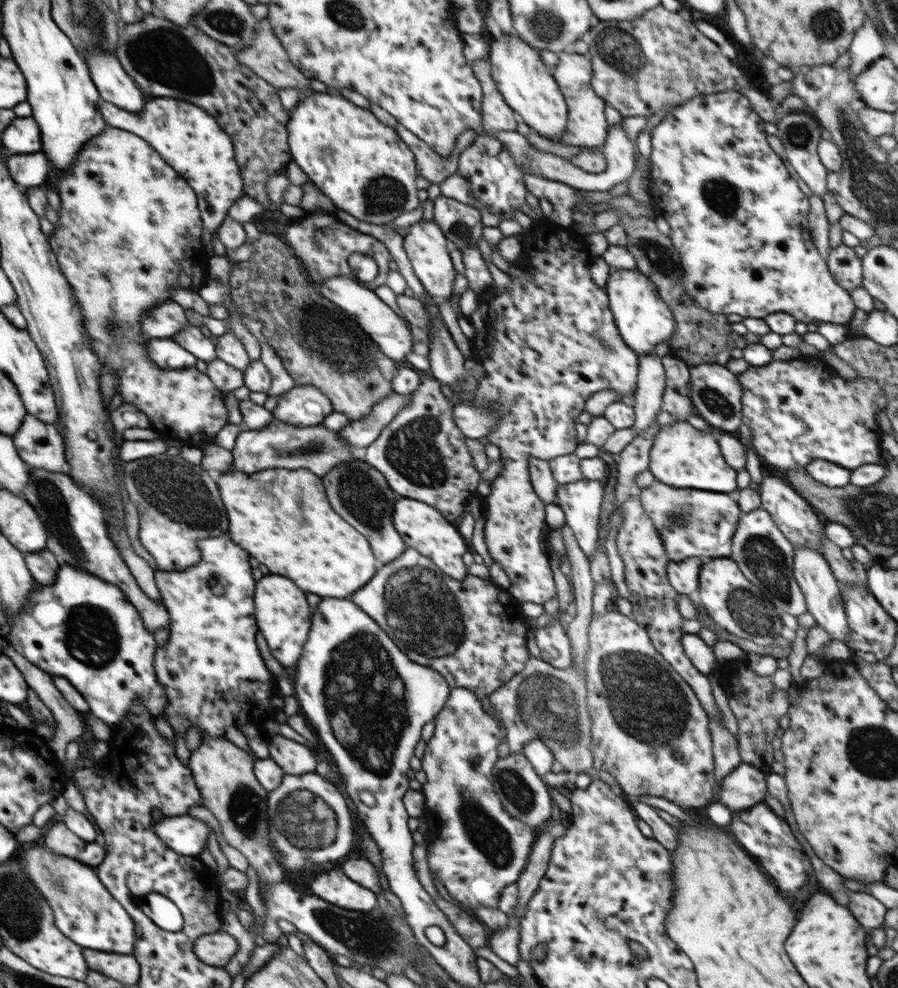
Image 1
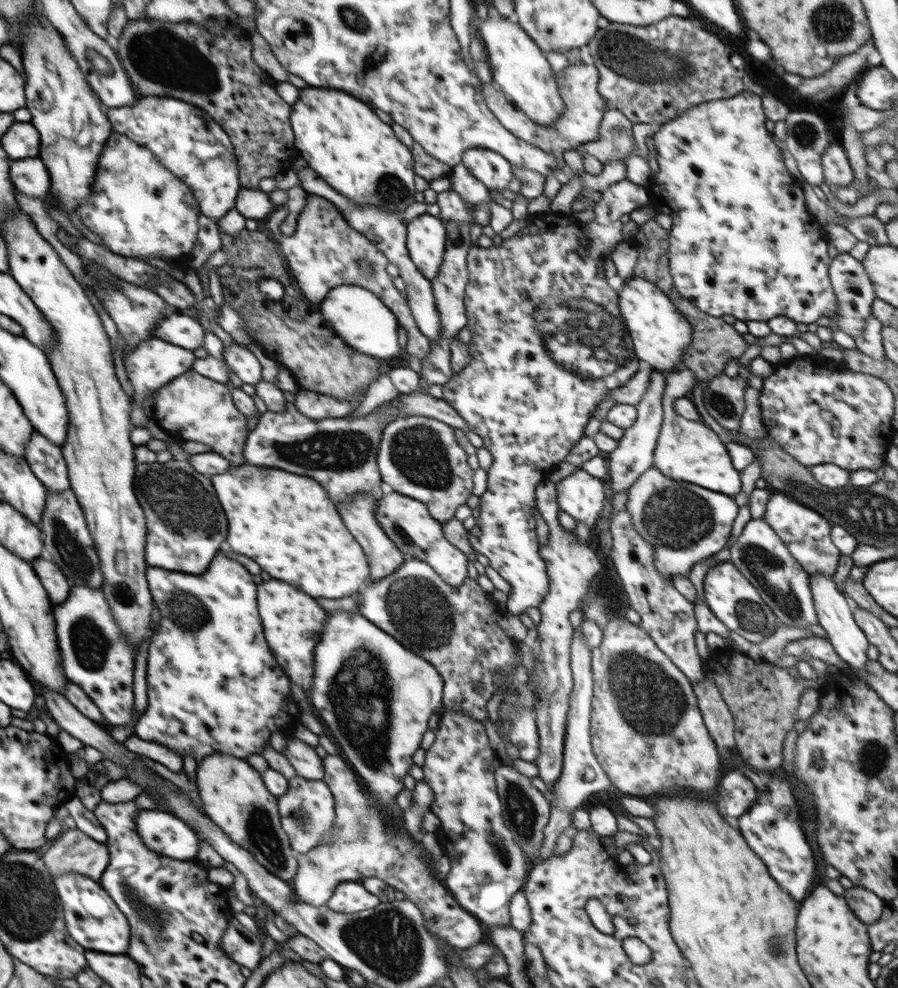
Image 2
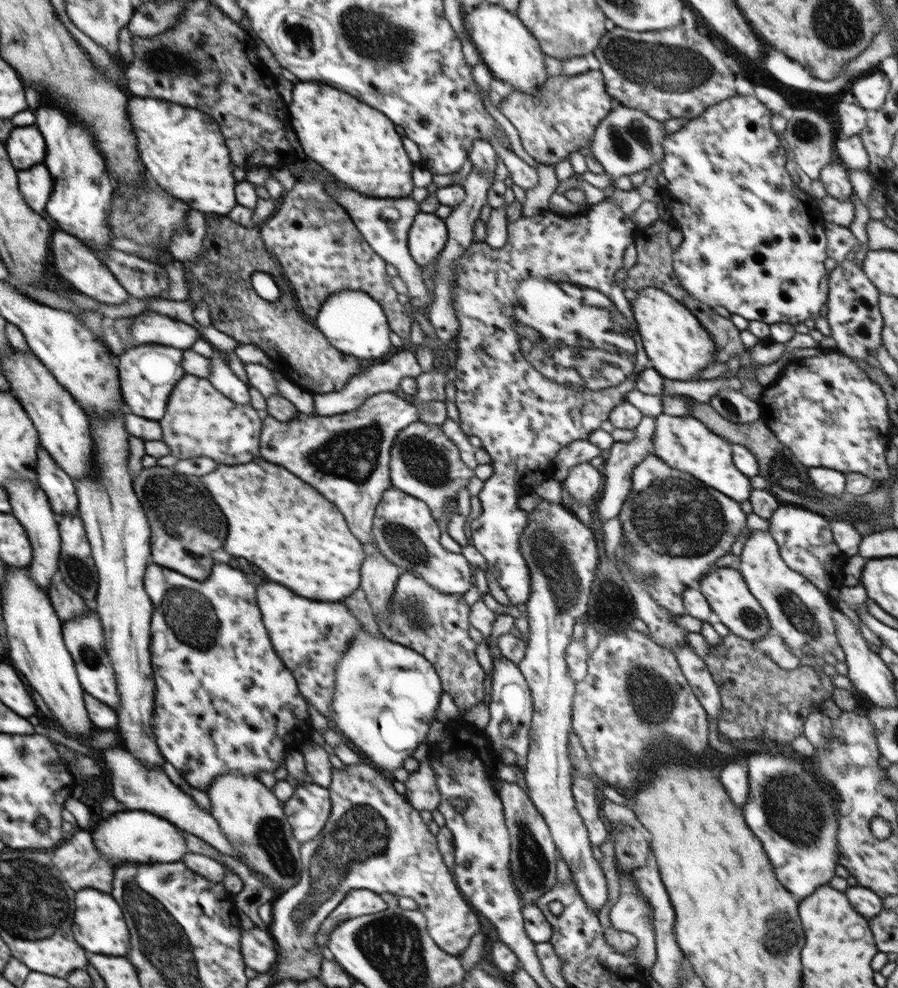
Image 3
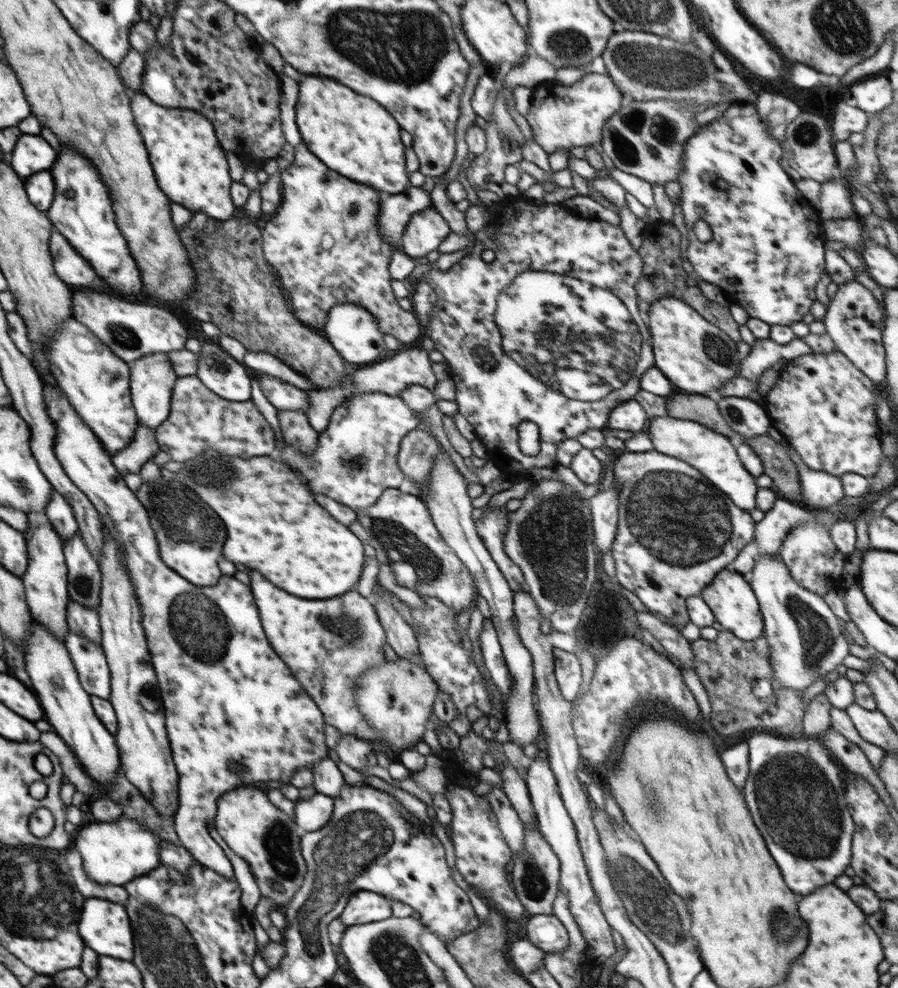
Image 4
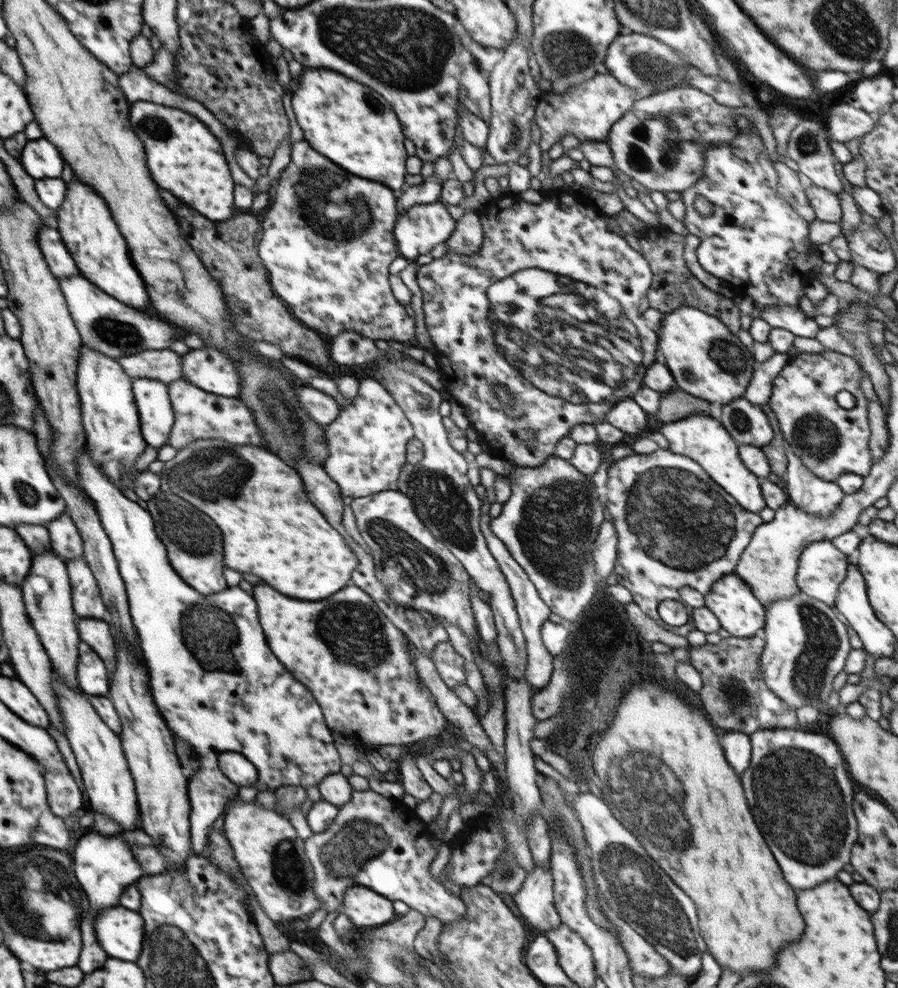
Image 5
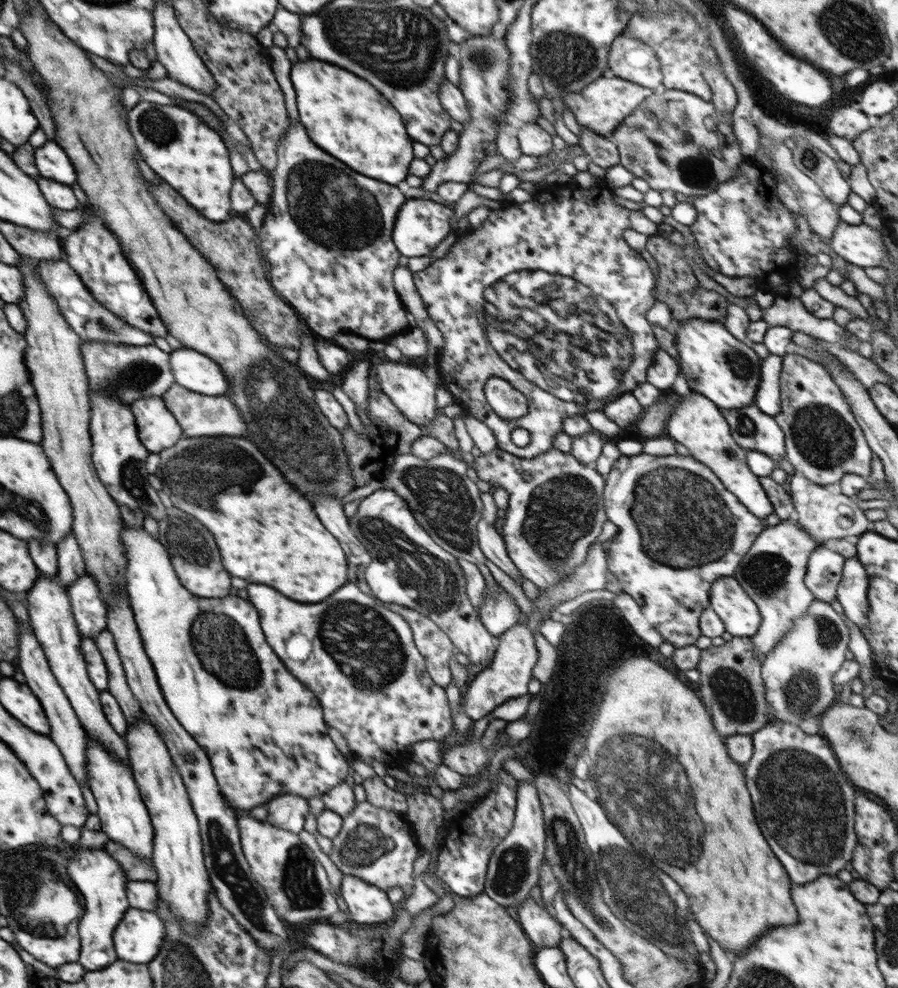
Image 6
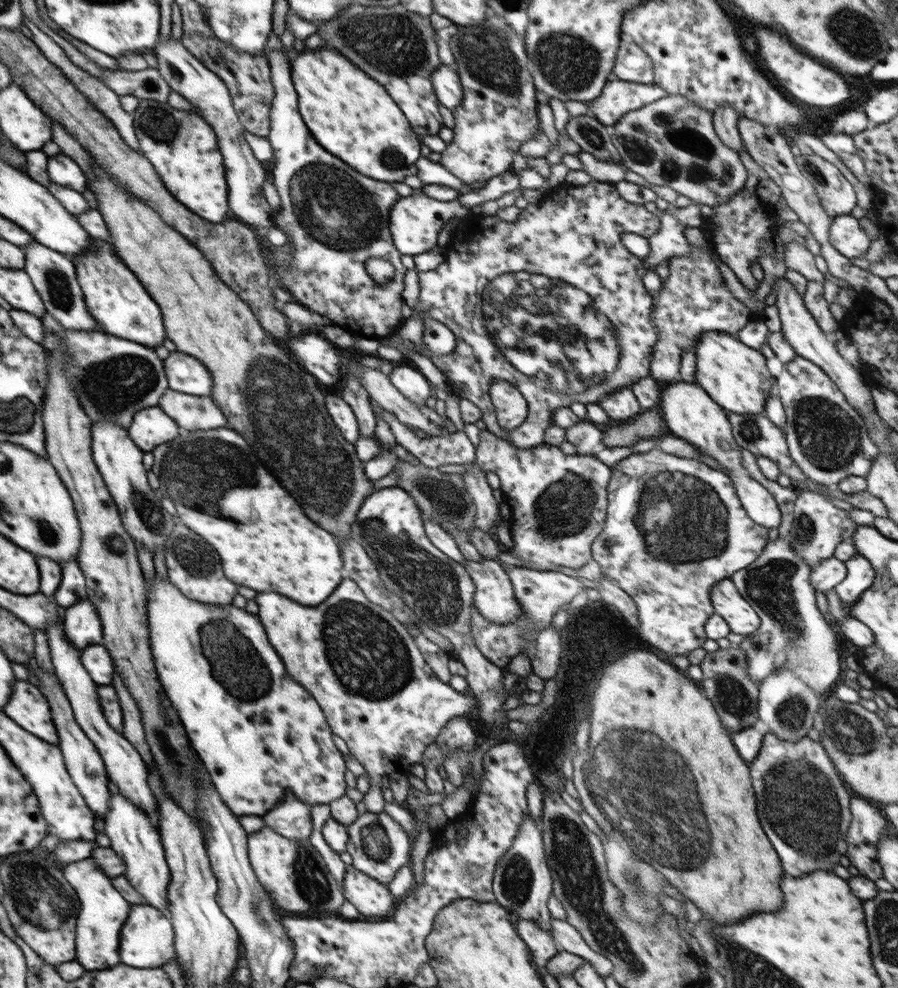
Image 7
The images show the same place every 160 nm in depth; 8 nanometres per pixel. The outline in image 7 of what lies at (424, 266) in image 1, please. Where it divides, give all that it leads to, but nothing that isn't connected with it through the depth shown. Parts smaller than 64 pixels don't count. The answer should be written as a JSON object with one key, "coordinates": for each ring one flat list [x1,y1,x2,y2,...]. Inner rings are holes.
{"coordinates":[[416,193,406,197,398,197,398,200,390,210,389,229,393,238,396,250,402,255,416,256,422,252,428,252,438,246,438,234,444,224,450,219,466,217,472,210,462,208,462,203,458,199,450,202,442,202,435,198,430,198,427,194]]}

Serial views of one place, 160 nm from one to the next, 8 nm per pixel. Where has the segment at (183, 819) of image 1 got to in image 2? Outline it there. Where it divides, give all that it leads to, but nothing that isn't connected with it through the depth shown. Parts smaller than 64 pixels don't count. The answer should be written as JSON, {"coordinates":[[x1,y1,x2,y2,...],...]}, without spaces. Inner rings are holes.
{"coordinates":[[140,810,135,816,135,827,150,850,180,861,196,861,200,851,198,834,166,810]]}

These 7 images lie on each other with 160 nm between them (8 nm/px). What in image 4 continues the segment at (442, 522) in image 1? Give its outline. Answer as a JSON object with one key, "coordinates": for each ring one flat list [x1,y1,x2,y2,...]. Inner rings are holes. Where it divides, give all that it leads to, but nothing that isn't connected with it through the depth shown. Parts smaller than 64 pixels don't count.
{"coordinates":[[386,489,382,496,369,506,362,509,358,514,360,521,367,522,368,530,371,538,370,544,376,550,376,558,382,564,388,564,392,572,396,576,396,582,410,590,416,590,423,596,434,596,440,602,449,606,455,612,461,613,474,603,477,596,477,589,472,575,469,573,468,567,462,564,462,561,454,554,454,552,446,545,441,534,433,523,432,517,429,515,428,509,420,497,412,494,405,494,400,489]]}

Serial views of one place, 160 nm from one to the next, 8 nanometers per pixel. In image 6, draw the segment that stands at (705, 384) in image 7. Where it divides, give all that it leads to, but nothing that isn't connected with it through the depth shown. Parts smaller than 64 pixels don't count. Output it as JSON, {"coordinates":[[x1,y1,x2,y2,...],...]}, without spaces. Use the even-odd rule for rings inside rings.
{"coordinates":[[702,318,686,319,678,324,674,335,677,338,676,347,680,355,680,362,675,363,682,368,692,391,703,394,720,409,742,408,754,403,760,382,762,359,755,350,730,334,722,321]]}

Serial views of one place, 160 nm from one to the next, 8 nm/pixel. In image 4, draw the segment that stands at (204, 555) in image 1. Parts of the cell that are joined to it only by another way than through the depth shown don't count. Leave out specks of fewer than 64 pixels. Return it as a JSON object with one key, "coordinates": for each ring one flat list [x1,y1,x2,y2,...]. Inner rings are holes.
{"coordinates":[[44,386,44,396,46,412,56,428,54,452,58,462,68,479,96,507,103,526,114,534,121,551,119,558,134,585,141,606,141,623,160,687,167,735,179,774,179,807,174,816,174,830,181,845,200,864,226,878,236,879,230,860,208,832,208,820,215,818,221,794,237,786,266,784,270,780,290,783,297,770,312,769,317,762,328,757,330,752,324,741,325,720,322,711,296,681,288,665,270,648,262,632,258,608,250,588,232,576,222,576,212,588,196,586,166,566,158,551,155,532,150,527,148,511,136,493,126,486,104,445,74,411,62,391]]}

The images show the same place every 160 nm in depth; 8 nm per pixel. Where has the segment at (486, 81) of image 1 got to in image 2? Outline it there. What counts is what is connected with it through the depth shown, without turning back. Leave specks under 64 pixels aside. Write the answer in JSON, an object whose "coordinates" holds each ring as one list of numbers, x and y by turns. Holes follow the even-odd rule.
{"coordinates":[[582,62,578,65,568,64,568,67,556,73,556,80,564,110,550,126,535,123,526,113,512,104,502,91,494,89,492,83,483,84,483,97,487,107,506,130,528,144,541,148,544,152,550,152,557,162,564,162,564,152,576,149,581,144,592,142,599,137,600,123,610,106,597,89,599,72,595,65,586,65]]}

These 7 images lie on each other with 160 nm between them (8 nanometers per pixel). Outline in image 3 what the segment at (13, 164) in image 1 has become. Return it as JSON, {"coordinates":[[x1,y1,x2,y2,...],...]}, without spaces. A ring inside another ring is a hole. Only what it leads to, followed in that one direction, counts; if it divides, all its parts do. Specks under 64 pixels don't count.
{"coordinates":[[43,162,38,163,26,170,18,170,17,177,25,202,32,210,44,214,53,192,53,178,48,167]]}

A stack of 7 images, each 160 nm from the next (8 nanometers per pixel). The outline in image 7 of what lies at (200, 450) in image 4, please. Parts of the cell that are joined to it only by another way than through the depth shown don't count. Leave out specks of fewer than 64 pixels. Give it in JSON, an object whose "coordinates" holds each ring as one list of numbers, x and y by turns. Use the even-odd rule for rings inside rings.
{"coordinates":[[172,389,160,397,160,409,176,422,180,429,188,432,204,431,206,428,226,428,228,421,224,417,222,410,214,403,211,395,200,396,176,392]]}

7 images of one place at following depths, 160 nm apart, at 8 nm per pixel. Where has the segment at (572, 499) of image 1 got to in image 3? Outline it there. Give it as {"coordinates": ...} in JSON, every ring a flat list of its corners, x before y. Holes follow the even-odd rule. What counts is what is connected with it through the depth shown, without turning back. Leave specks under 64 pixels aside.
{"coordinates":[[590,461,582,462,574,466,568,474,568,477,561,482,564,488,578,501,590,504,594,507,597,504,596,498,602,492,603,474,598,472]]}

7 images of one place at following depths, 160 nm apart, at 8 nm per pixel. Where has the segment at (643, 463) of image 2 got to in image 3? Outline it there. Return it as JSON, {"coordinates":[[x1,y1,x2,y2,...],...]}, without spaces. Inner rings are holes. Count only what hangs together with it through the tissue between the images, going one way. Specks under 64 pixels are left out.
{"coordinates":[[642,416,640,425,636,426,634,431,634,440,630,442,615,441,614,445,609,449,610,456,605,460,604,464,604,490,602,490,602,498,594,506,598,512,601,522,605,523,607,519,619,516,624,501,628,498,628,494,632,490,632,472,634,468,643,461,643,458,649,453,649,445,653,443,654,432,656,432,656,420,654,417]]}

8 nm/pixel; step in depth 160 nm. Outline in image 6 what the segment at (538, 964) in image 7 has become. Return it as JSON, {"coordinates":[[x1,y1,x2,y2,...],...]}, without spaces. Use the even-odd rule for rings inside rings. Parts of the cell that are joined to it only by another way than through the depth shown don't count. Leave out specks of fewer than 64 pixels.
{"coordinates":[[534,896,528,897,518,906,520,927,533,942,534,950,546,947,558,947,562,938,562,926,552,919,544,906,538,905]]}

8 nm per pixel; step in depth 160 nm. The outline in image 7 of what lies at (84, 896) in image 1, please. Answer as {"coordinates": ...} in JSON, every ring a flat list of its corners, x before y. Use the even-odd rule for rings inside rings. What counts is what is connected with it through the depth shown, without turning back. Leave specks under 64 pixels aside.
{"coordinates":[[148,904,131,905,120,930,120,963,141,969,166,965,175,956,174,937,172,922,158,909]]}

